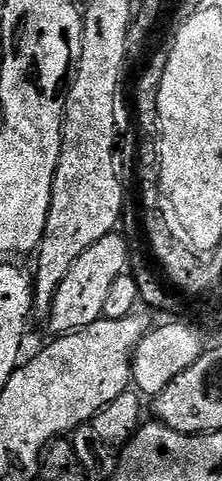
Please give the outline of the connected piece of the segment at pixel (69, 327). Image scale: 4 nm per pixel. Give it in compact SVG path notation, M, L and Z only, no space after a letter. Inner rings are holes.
M114 232L105 235L105 239L97 239L97 243L93 243L93 247L89 247L89 251L85 251L85 255L81 255L73 267L69 267L69 275L65 275L51 304L49 320L52 334L77 333L103 317L105 299L109 299L113 282L129 269L127 241L119 236L118 232Z

